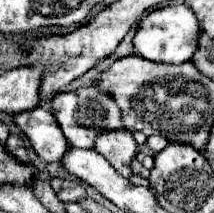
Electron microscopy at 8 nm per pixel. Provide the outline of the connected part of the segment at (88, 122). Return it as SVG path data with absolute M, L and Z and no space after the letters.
M94 85L92 87L74 89L74 91L66 91L66 93L58 93L58 95L52 97L50 107L52 107L52 115L56 117L66 141L72 147L92 149L92 143L94 143L96 135L100 135L104 131L122 129L120 109L116 107L116 103L112 103L112 99L108 99L108 95L100 93Z

